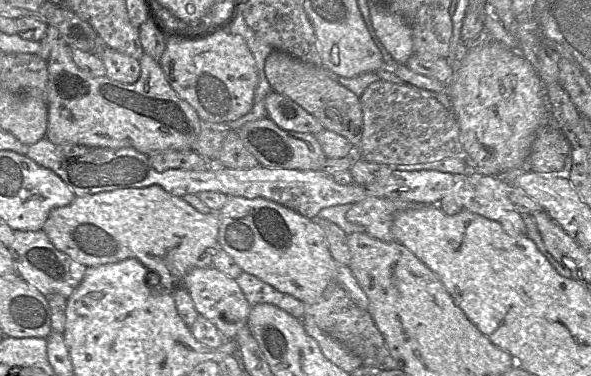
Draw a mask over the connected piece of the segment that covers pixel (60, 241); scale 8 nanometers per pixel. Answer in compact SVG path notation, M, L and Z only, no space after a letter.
M151 185L75 196L71 204L50 212L42 231L58 250L88 268L118 263L128 258L137 259L148 271L156 272L165 290L172 293L183 285L191 269L212 266L213 250L218 245L219 219L217 213L203 214L182 197L170 194L158 185Z

